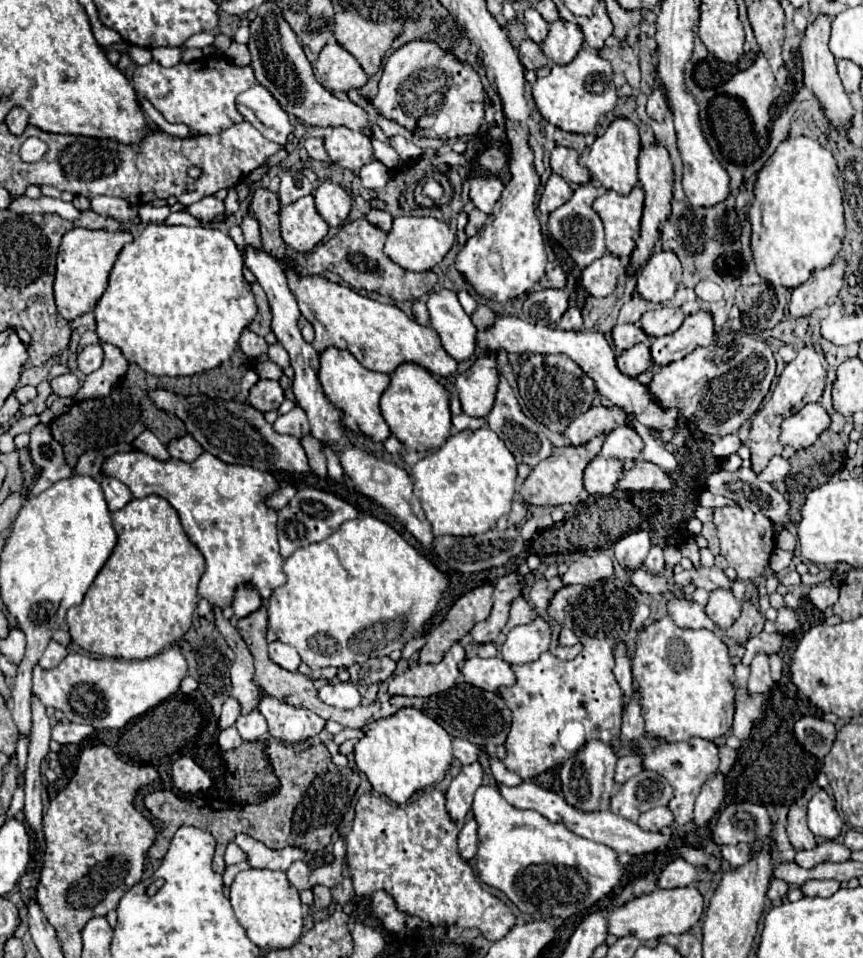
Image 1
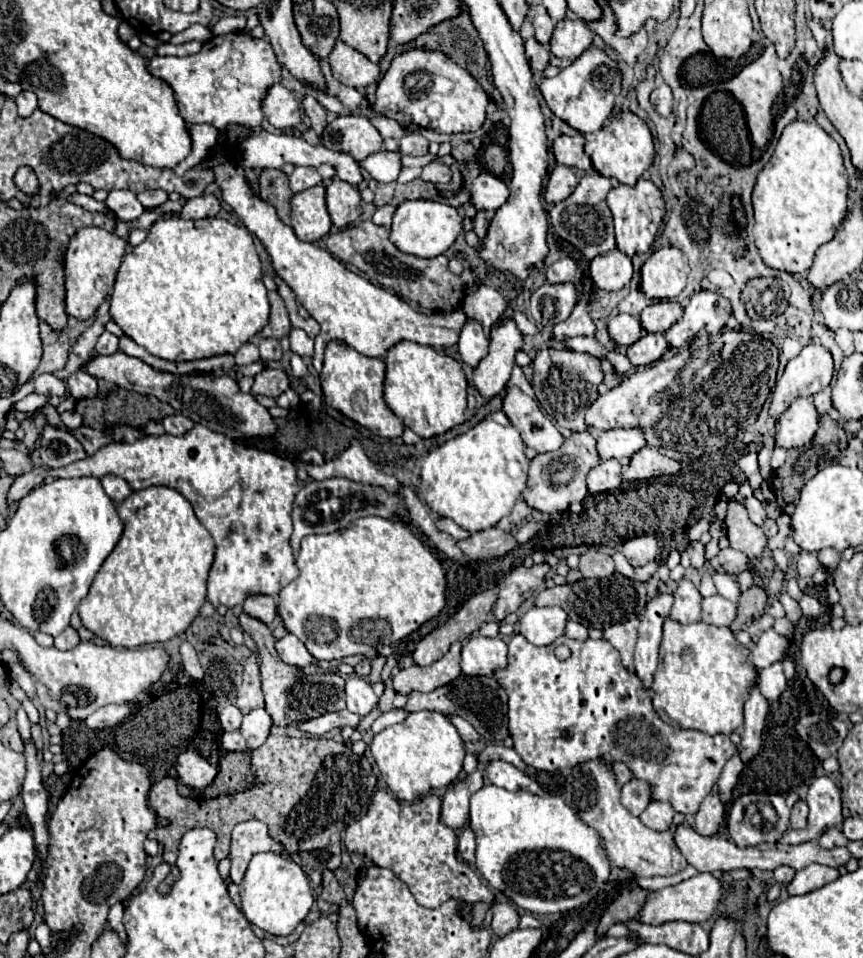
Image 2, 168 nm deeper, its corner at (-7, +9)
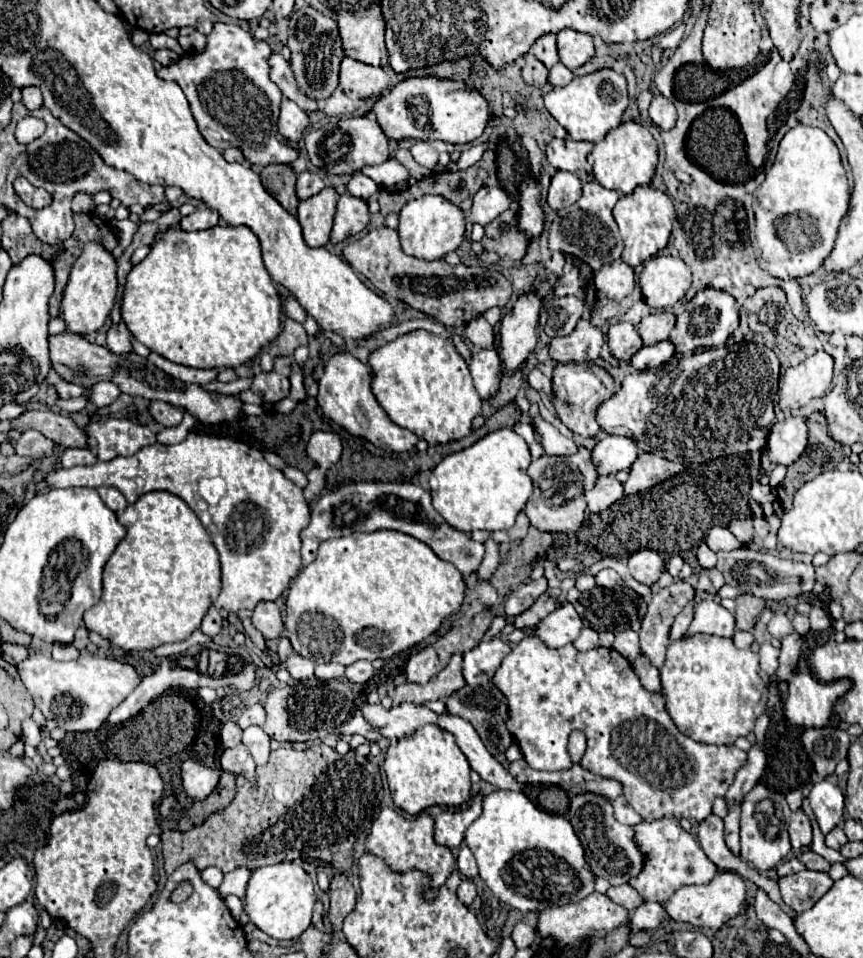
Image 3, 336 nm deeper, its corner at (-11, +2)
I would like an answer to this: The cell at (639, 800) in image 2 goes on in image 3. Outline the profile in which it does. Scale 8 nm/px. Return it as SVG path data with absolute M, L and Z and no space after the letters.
M617 797L617 799L613 801L613 809L615 809L615 819L617 819L619 823L625 823L625 825L631 825L631 827L633 827L633 825L637 825L637 823L643 821L641 815L635 813L633 807L627 803L625 797Z

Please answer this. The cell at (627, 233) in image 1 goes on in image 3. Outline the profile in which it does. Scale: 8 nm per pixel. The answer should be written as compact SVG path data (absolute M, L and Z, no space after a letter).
M641 185L631 195L625 195L617 201L613 209L613 217L619 225L623 245L625 245L623 261L631 267L637 267L645 259L665 249L669 241L669 233L671 233L671 223L675 219L675 209L673 209L673 201L663 191L657 191L649 185Z

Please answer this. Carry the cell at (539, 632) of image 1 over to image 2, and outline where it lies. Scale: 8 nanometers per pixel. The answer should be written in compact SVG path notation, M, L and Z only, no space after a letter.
M533 606L519 622L519 634L535 646L549 646L559 636L563 636L567 624L567 614L559 606L537 608Z

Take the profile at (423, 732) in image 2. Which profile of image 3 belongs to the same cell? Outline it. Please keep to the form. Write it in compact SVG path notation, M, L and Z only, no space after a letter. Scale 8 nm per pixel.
M425 725L415 735L391 743L385 755L385 775L393 803L409 815L417 815L433 805L459 807L471 797L471 767L455 743L455 737L437 725Z

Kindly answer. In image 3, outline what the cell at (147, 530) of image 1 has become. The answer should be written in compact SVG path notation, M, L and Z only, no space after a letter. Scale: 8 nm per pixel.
M151 491L141 495L133 505L127 505L117 519L127 529L127 535L105 565L103 597L95 607L85 611L85 627L125 651L155 649L163 643L185 641L195 629L201 627L203 615L221 591L219 555L209 533L201 525L197 513L169 491Z

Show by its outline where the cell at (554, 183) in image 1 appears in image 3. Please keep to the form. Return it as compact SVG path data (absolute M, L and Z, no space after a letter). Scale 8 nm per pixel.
M557 171L551 177L549 193L547 193L547 205L551 209L563 209L573 205L581 197L581 181L575 173L569 171Z

